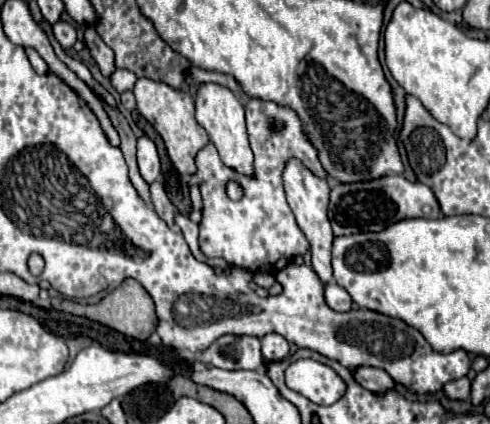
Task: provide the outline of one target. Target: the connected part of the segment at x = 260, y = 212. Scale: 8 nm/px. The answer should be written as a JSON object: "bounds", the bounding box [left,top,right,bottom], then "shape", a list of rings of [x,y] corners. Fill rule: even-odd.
{"bounds":[193,99,327,275],"shape":[[[251,99],[245,107],[249,141],[255,155],[255,177],[239,175],[237,171],[221,165],[219,153],[213,143],[197,153],[197,173],[193,181],[199,185],[203,195],[203,217],[199,223],[199,245],[205,257],[223,257],[229,265],[243,267],[247,271],[261,271],[275,275],[285,265],[293,261],[295,255],[305,255],[309,251],[309,241],[299,229],[291,207],[287,205],[281,171],[285,161],[297,157],[311,173],[317,177],[327,177],[323,171],[317,149],[303,137],[301,121],[295,111],[279,107],[277,103],[267,103],[261,99]],[[235,181],[243,189],[239,201],[227,197],[227,183]]]}

